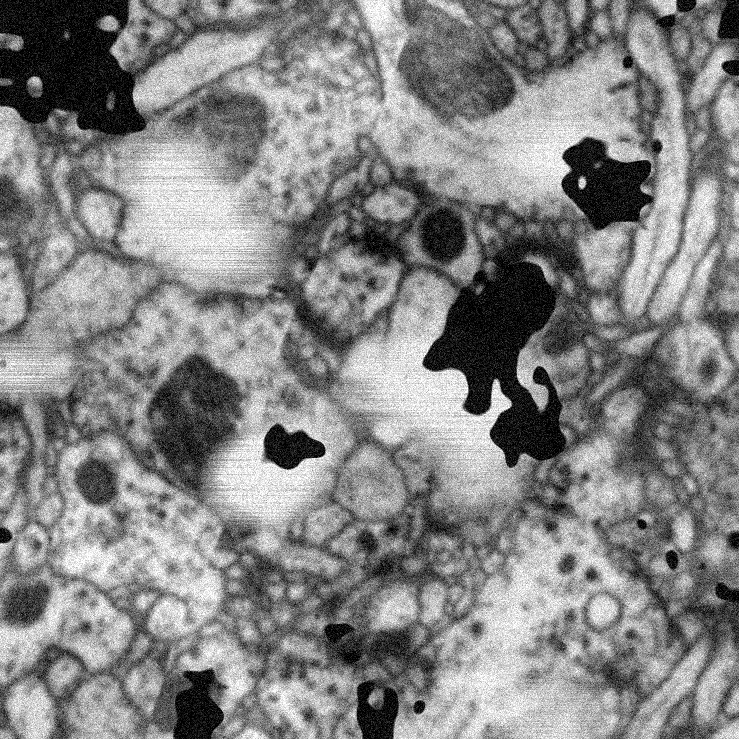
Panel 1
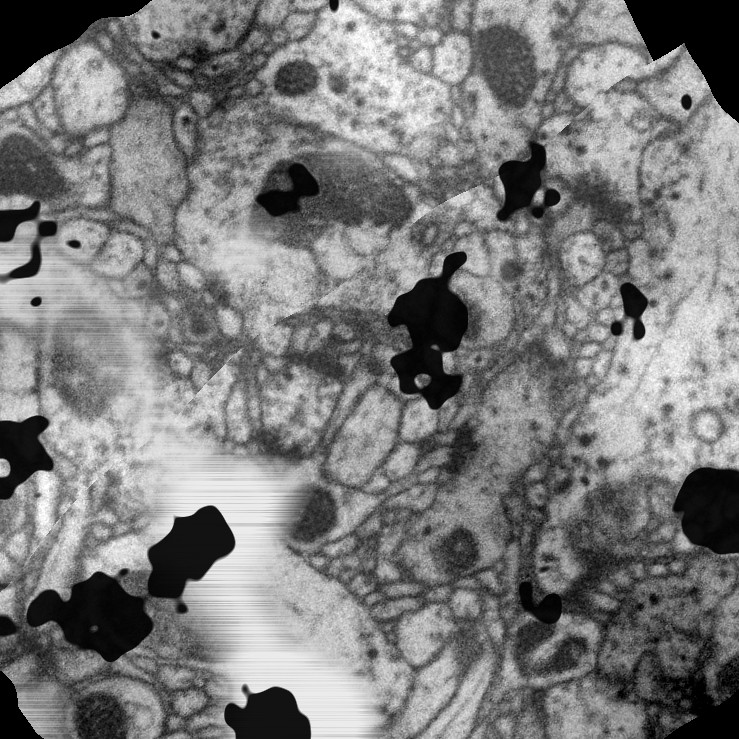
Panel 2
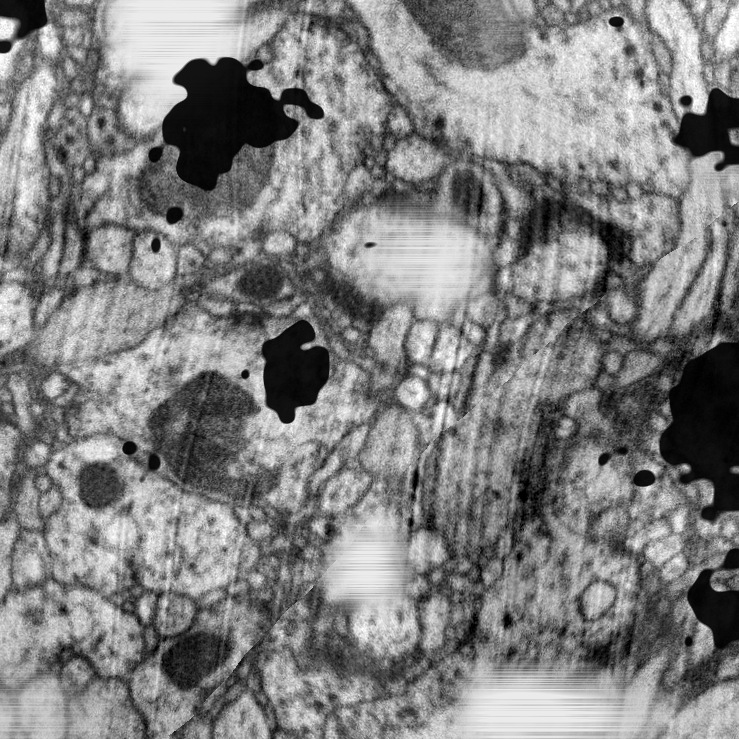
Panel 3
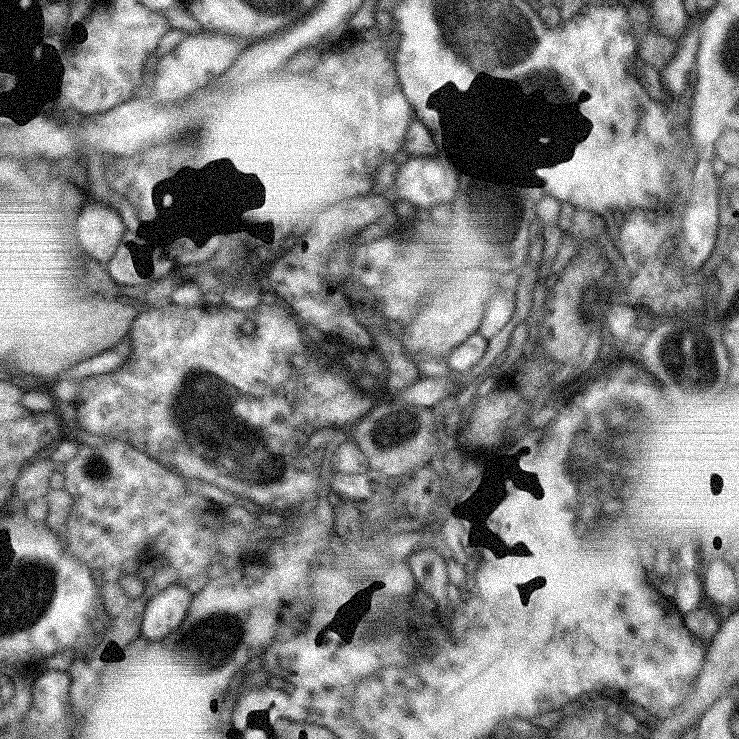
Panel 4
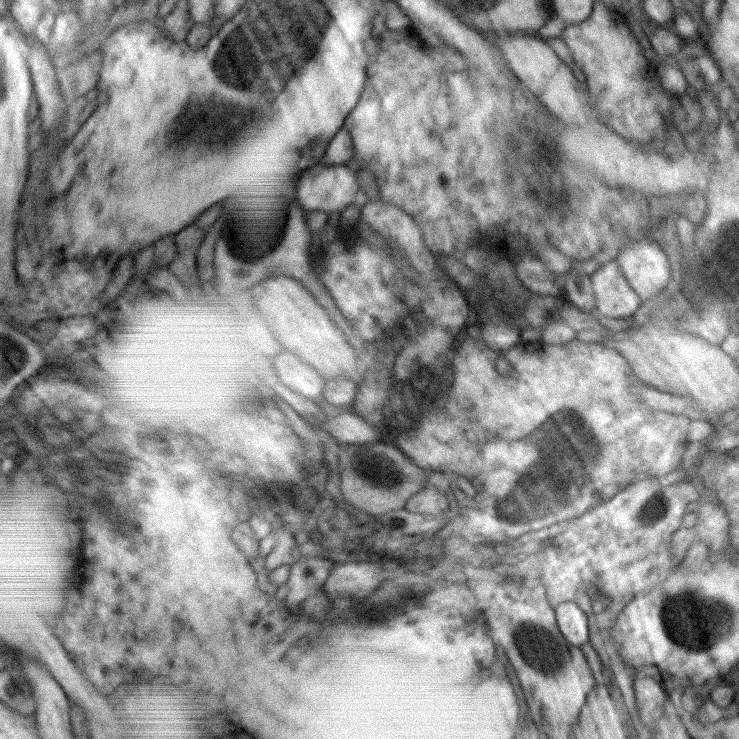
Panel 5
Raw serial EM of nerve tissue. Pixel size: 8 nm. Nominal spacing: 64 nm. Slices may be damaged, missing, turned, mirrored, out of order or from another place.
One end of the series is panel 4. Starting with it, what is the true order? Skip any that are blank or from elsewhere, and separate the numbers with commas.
4, 5, 2, 1, 3

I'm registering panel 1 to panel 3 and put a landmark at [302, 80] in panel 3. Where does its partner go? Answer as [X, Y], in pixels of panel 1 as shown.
[303, 88]

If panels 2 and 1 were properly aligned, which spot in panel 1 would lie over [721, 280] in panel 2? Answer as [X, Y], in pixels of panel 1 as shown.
[491, 707]

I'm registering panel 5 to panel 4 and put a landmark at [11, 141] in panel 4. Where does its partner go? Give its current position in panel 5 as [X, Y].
[719, 178]

